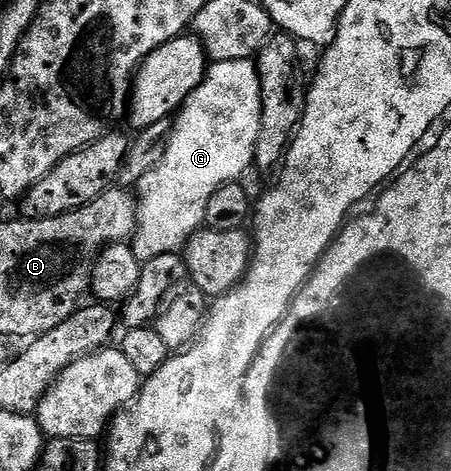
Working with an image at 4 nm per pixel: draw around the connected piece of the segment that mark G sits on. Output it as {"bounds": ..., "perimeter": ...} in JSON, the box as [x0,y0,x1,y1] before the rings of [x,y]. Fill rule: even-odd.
{"bounds":[132,61,262,262],"perimeter":[[[215,61],[207,68],[206,78],[196,87],[172,121],[168,151],[152,171],[148,171],[136,186],[138,225],[134,229],[132,248],[141,262],[165,253],[178,253],[190,236],[203,228],[208,199],[220,187],[242,179],[246,168],[254,165],[254,148],[260,135],[262,96],[258,66],[249,61]]]}

